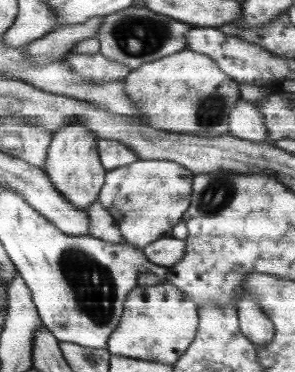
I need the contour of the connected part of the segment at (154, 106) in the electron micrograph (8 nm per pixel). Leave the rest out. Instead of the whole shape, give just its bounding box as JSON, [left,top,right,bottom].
[125,49,241,137]

